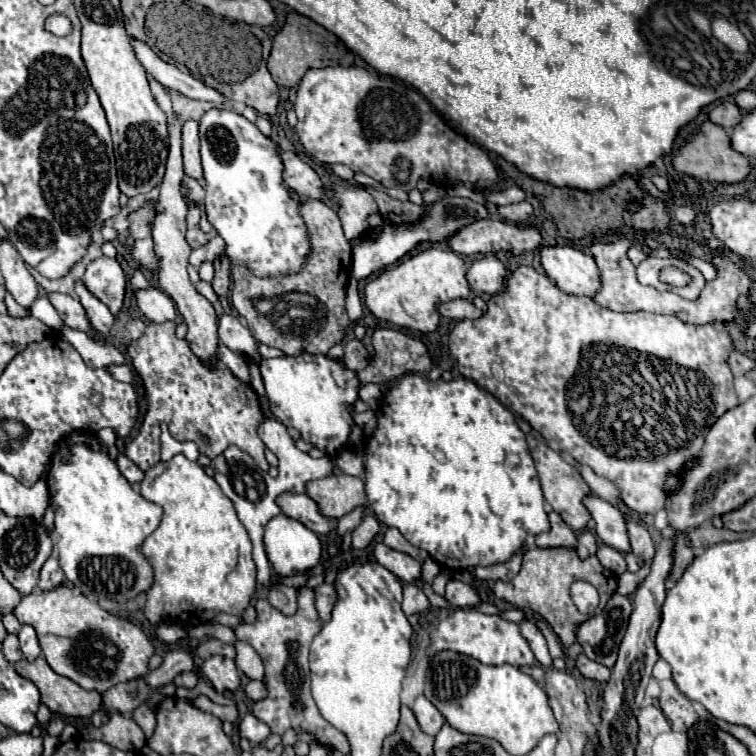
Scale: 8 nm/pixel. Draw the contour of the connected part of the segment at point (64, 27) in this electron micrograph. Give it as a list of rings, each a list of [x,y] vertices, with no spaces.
[[[51,14],[45,28],[55,36],[67,36],[67,32],[71,32],[71,20],[67,20],[67,16],[63,14]]]

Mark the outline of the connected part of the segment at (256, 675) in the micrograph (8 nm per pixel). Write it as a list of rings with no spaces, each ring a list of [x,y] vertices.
[[[237,642],[237,668],[251,680],[259,680],[263,678],[263,662],[259,658],[259,654],[249,646],[249,644],[243,644],[243,642]]]

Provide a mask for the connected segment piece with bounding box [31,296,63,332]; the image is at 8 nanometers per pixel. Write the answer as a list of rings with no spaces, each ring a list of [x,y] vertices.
[[[39,296],[35,300],[35,304],[31,306],[31,316],[35,316],[41,322],[47,322],[47,326],[55,332],[59,332],[63,328],[63,320],[61,320],[59,312],[53,308],[53,304],[49,302],[47,296]]]

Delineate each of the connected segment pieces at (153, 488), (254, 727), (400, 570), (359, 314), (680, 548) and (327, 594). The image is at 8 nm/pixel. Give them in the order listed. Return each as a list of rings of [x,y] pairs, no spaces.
[[[177,454],[171,460],[159,462],[145,472],[145,478],[141,480],[141,496],[163,508],[163,520],[159,528],[141,544],[141,552],[149,558],[155,570],[155,582],[147,590],[147,620],[151,624],[177,622],[199,626],[203,622],[209,622],[217,612],[241,614],[249,606],[257,588],[257,568],[251,558],[253,544],[247,536],[247,530],[237,518],[233,502],[223,494],[219,484],[211,476],[207,476],[197,462],[191,462],[183,454]]]
[[[247,712],[239,724],[237,724],[237,730],[239,730],[239,736],[241,738],[247,738],[251,744],[259,744],[263,742],[265,738],[271,736],[271,728],[267,728],[267,724],[263,724],[259,718],[255,718],[251,712]]]
[[[377,544],[373,554],[375,554],[375,560],[387,570],[391,570],[399,580],[413,582],[421,578],[421,560],[415,560],[403,552],[395,552],[393,548],[387,548],[385,544]]]
[[[351,278],[349,284],[347,284],[347,316],[349,316],[349,320],[353,324],[363,318],[363,308],[361,308],[361,300],[359,300],[359,290],[357,290],[355,278]]]
[[[679,542],[675,546],[675,564],[673,564],[673,572],[671,572],[671,582],[677,582],[681,578],[681,574],[693,562],[693,558],[695,558],[695,554],[693,554],[693,548],[689,544]]]
[[[321,584],[319,588],[315,588],[315,606],[317,606],[321,622],[327,622],[331,618],[335,600],[337,600],[337,592],[333,584]]]

